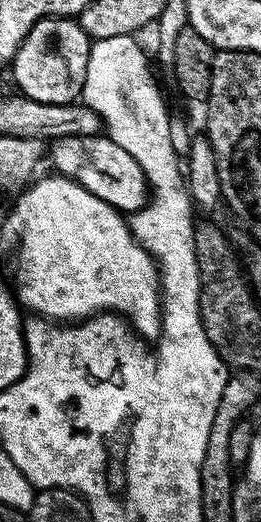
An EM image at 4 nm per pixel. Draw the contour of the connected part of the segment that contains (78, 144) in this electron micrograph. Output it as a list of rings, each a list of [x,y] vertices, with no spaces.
[[[99,134],[72,135],[55,140],[48,149],[48,161],[55,165],[61,176],[72,179],[84,187],[84,191],[92,191],[96,199],[104,199],[112,208],[123,215],[129,215],[142,208],[148,200],[148,186],[144,171],[140,171],[140,163],[120,147],[110,137]]]

